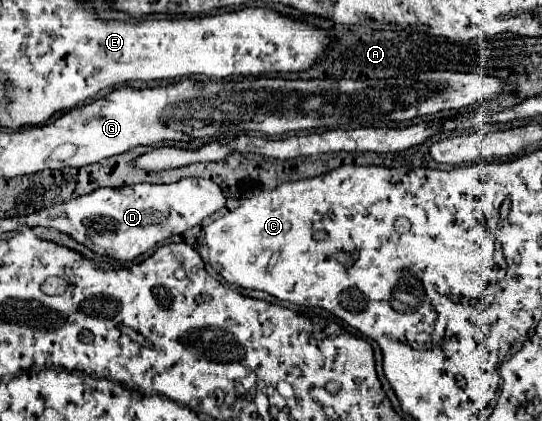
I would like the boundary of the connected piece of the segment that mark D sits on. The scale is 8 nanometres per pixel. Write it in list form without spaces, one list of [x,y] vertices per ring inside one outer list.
[[[188,177],[170,185],[124,185],[116,189],[100,187],[88,195],[24,215],[20,217],[20,223],[26,227],[40,225],[62,231],[98,255],[108,255],[118,261],[134,261],[156,243],[184,233],[224,205],[226,197],[216,183]]]

